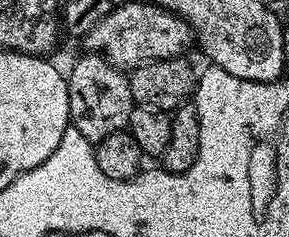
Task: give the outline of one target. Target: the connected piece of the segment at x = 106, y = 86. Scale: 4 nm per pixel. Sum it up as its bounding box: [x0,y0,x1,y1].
[67,52,134,141]

